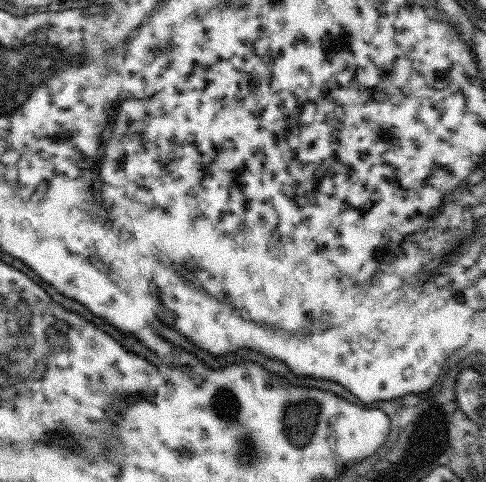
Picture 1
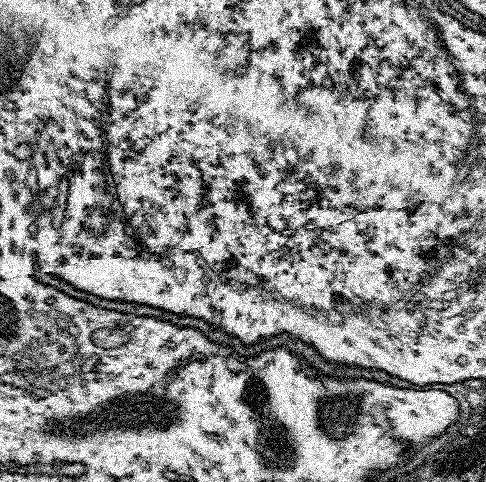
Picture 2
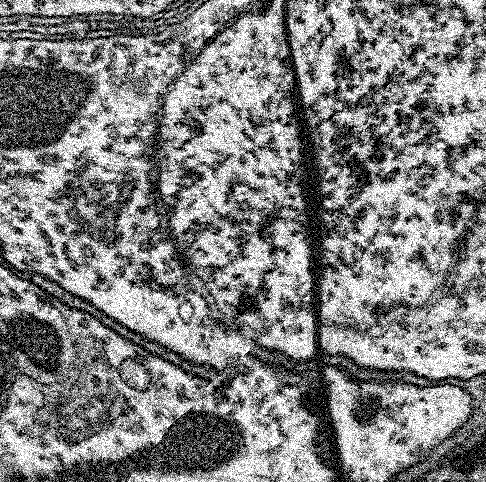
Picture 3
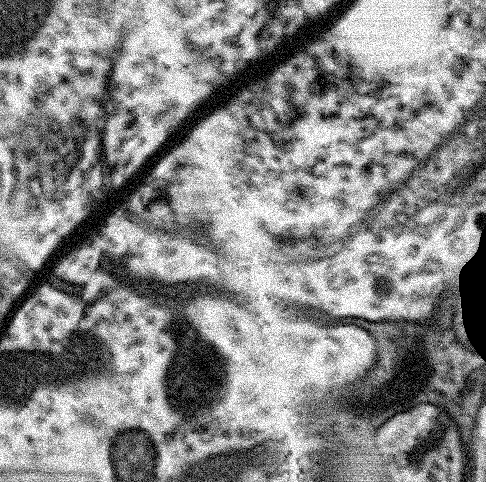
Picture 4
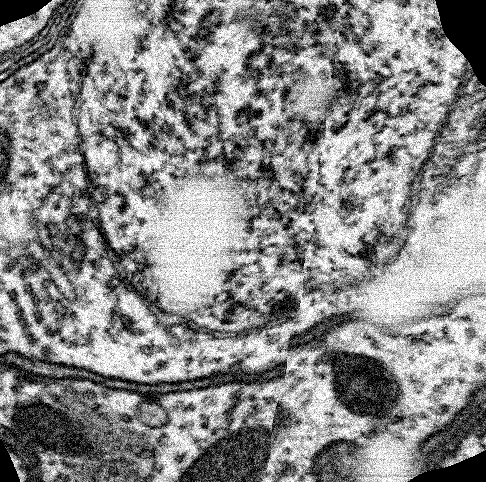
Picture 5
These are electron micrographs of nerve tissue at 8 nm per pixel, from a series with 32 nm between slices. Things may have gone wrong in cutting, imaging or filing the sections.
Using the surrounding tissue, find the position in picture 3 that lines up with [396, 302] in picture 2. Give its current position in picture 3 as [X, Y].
[432, 293]

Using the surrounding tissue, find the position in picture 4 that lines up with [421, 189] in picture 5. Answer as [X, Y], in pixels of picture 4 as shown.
[377, 219]

